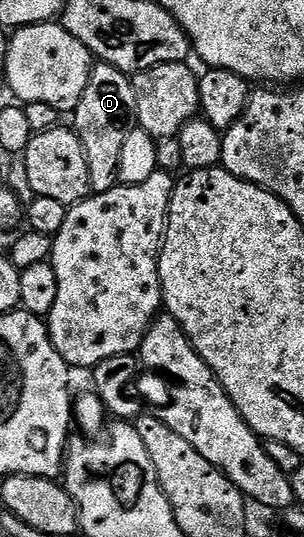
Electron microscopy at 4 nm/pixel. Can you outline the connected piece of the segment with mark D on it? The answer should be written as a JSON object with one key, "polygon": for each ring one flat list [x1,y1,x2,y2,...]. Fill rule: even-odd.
{"polygon":[[96,63,89,74,85,94,77,102,73,113,73,127,85,146,85,158,89,158,89,182,92,193,108,192,119,184,121,149,125,143,125,134,136,127,135,85,132,77,113,64]]}

